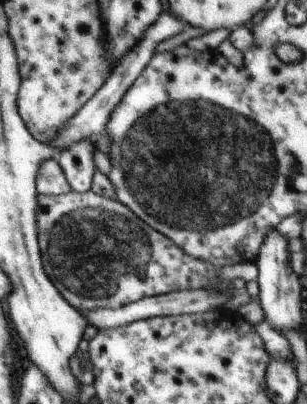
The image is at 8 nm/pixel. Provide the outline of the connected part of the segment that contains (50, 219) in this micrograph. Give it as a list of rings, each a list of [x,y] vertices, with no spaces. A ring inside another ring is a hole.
[[[89,190],[84,193],[77,191],[69,191],[67,194],[62,195],[37,195],[37,210],[36,210],[36,223],[38,228],[38,243],[40,246],[41,258],[43,261],[43,270],[49,276],[49,280],[53,282],[55,288],[65,297],[65,300],[81,311],[94,311],[97,309],[119,309],[129,303],[136,303],[145,297],[154,297],[157,295],[164,295],[173,291],[184,291],[191,289],[204,289],[205,287],[213,287],[224,291],[231,288],[229,284],[224,282],[219,283],[217,279],[216,269],[213,265],[202,261],[201,259],[193,258],[188,255],[184,250],[181,250],[170,238],[164,234],[157,232],[151,228],[146,222],[143,222],[128,206],[121,204],[115,199],[103,198],[96,192]]]

